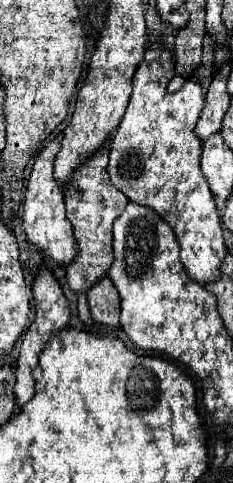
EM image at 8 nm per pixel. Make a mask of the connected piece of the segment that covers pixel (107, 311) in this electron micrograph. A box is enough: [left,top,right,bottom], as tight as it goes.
[89,275,121,325]

